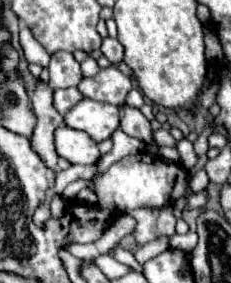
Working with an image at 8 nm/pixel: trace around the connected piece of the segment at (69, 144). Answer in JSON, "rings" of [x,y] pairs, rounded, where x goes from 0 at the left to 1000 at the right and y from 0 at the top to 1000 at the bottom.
{"rings":[[[260,445],[234,466],[234,502],[242,502],[242,537],[260,558],[286,558],[303,580],[416,580],[433,558],[424,509],[346,459],[312,459],[294,445]]]}

